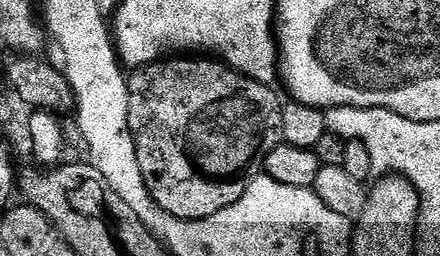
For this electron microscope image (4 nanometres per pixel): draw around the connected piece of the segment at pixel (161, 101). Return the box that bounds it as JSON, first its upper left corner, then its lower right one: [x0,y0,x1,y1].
[128,59,282,221]

